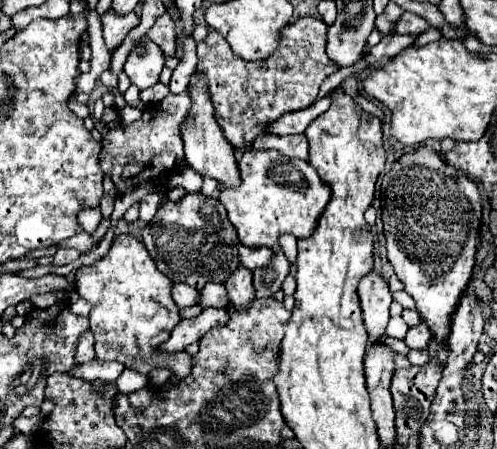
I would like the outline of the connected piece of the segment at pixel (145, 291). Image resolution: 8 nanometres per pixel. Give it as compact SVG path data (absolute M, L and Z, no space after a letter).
M116 234L104 258L90 266L80 266L76 270L76 292L94 304L90 310L90 332L96 340L96 358L122 362L126 368L144 374L152 368L170 368L170 382L190 374L190 356L186 352L156 352L156 346L168 340L172 328L180 322L170 290L170 278L156 268L144 244L132 234Z

